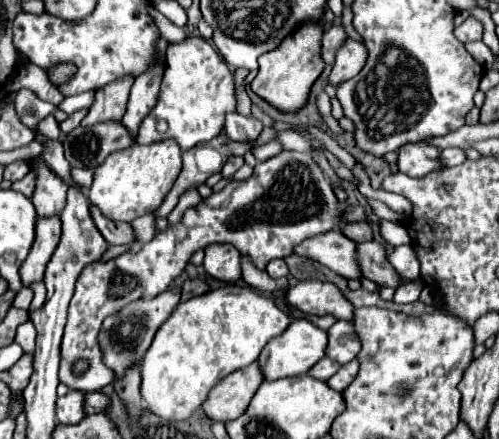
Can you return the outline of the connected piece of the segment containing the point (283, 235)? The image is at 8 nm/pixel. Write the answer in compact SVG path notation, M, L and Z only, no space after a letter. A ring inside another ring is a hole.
M282 151L276 157L258 163L250 179L230 181L222 191L202 199L200 205L184 213L182 221L168 225L164 231L156 231L154 239L144 243L140 253L124 253L110 261L98 259L82 269L68 307L68 321L60 343L60 383L68 389L86 393L100 391L112 383L114 371L102 363L102 349L98 345L102 321L108 315L118 313L130 301L156 297L166 291L184 271L194 251L212 243L230 243L258 269L266 269L272 259L292 255L294 247L306 237L332 231L340 227L342 221L344 215L330 181L316 163L306 163L306 153ZM74 357L86 357L92 375L74 377L74 373L70 373L70 361L74 361Z

